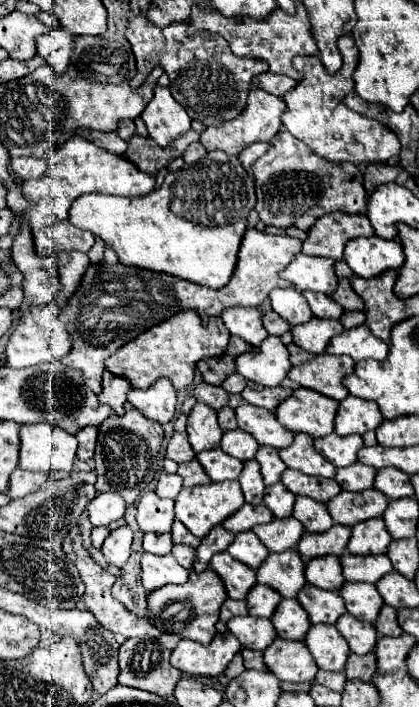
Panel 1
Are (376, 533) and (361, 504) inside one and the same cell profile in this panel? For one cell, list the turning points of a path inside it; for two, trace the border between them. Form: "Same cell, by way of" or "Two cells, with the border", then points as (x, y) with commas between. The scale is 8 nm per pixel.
Two cells, with the border (352, 527), (354, 527), (356, 524), (365, 522), (366, 520), (382, 517)

